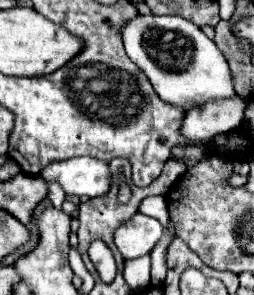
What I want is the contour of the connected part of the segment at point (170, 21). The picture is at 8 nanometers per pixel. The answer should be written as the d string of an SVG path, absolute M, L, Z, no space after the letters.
M136 16L126 20L120 30L126 54L144 70L156 94L174 106L186 110L214 98L234 98L228 62L216 44L192 22L182 16Z

